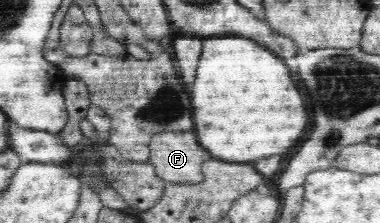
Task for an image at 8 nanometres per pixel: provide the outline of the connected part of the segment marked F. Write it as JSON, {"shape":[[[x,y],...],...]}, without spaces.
{"shape":[[[159,132],[151,138],[149,166],[166,183],[200,183],[204,176],[202,166],[211,160],[193,132]]]}

